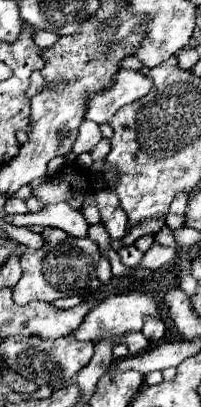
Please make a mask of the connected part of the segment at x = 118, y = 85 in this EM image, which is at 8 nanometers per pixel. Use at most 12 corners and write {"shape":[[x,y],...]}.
{"shape":[[119,69],[107,89],[89,95],[85,119],[107,123],[147,95],[151,81]]}

